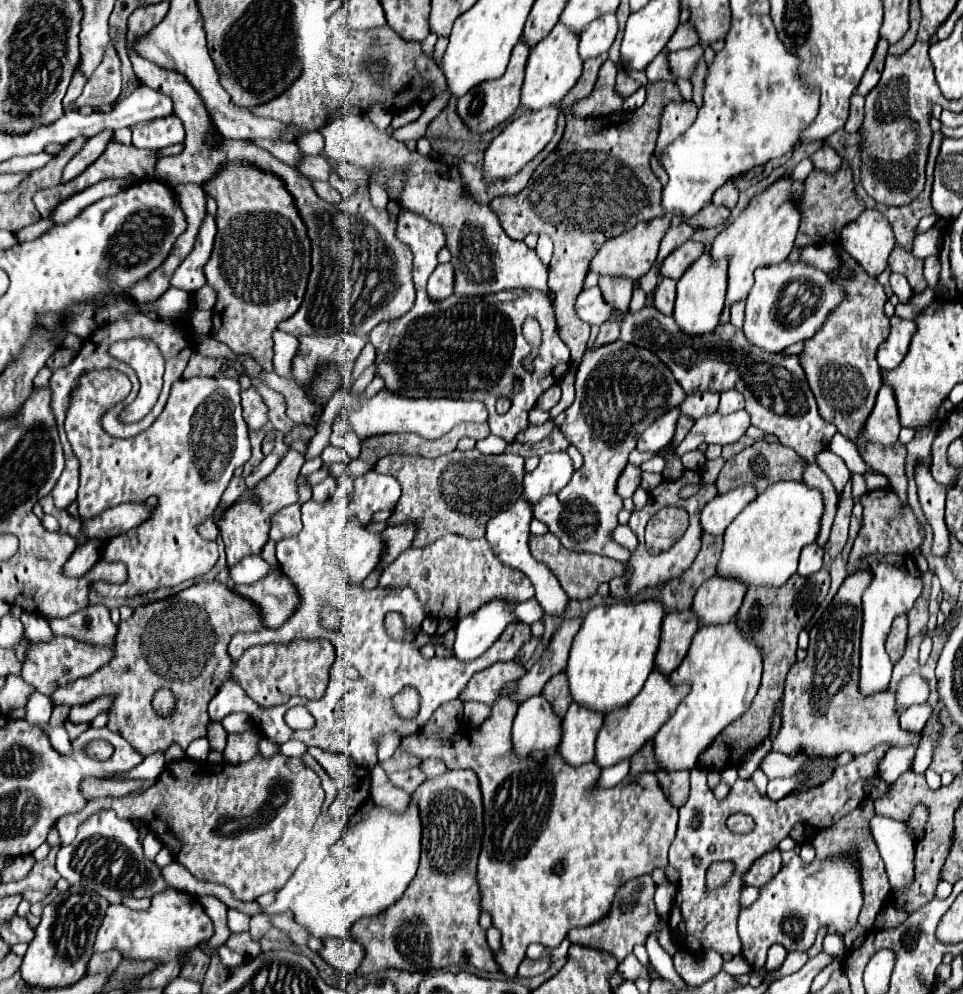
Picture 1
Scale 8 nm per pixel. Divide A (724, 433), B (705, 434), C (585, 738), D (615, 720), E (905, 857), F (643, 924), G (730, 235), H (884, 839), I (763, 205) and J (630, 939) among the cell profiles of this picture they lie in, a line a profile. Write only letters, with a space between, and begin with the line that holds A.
A B
C
D
E H
F J
G I

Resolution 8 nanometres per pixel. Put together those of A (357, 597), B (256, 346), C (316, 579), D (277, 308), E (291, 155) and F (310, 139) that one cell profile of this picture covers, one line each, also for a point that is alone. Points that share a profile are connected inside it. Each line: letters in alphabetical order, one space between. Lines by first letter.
A C
B D
E
F

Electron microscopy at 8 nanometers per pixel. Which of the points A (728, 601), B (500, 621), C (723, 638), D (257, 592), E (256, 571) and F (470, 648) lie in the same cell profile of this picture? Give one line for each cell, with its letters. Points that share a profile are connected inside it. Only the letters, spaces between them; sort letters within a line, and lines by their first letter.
A
B F
C
D
E

